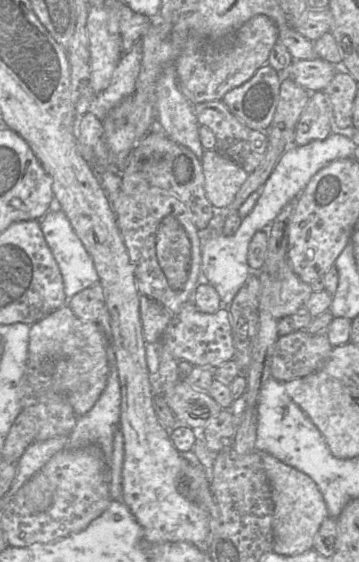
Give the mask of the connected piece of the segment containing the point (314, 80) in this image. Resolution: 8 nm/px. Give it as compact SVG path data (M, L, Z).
M321 58L312 60L294 60L286 69L280 73L281 82L285 78L292 79L299 86L311 92L323 91L332 81L337 72L336 66Z

